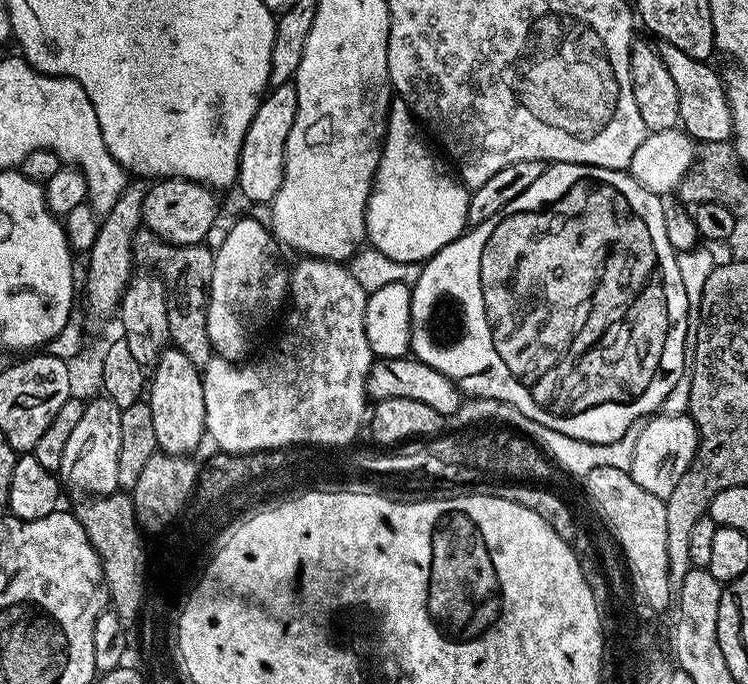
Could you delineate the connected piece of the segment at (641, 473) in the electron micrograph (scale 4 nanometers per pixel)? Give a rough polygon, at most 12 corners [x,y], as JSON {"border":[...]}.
{"border":[[653,415],[634,445],[634,482],[668,500],[700,435],[691,416]]}

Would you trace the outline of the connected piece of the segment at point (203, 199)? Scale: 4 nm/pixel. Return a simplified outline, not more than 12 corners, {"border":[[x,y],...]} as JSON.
{"border":[[160,178],[143,227],[171,244],[207,241],[220,216],[205,184]]}

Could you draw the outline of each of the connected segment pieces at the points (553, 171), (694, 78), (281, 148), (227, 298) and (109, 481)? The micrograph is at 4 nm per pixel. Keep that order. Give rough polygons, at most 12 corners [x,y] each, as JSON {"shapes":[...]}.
{"shapes":[[[549,163],[423,261],[411,355],[603,444],[686,375],[666,204]],[[661,43],[693,141],[731,141],[721,73]],[[295,83],[272,88],[250,122],[236,184],[271,205],[298,114]],[[240,220],[215,249],[208,333],[215,355],[285,307],[278,241]],[[84,405],[62,450],[65,485],[108,496],[120,488],[120,409]]]}

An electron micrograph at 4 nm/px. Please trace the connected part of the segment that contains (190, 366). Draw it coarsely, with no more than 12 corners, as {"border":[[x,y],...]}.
{"border":[[171,346],[146,399],[157,449],[188,456],[205,443],[201,369]]}

